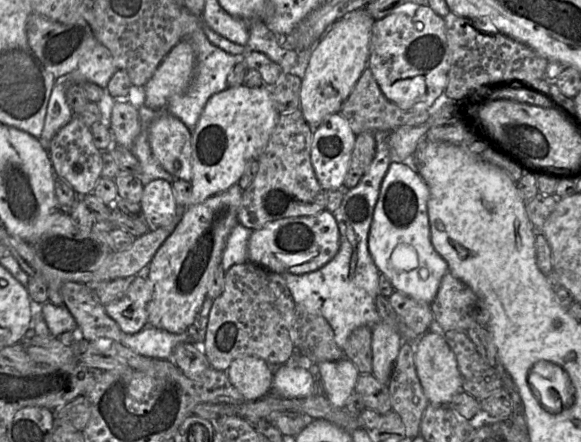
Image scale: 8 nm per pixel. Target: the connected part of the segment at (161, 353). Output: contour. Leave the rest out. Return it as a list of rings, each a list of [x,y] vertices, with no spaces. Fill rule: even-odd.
[[[146,326],[135,334],[122,333],[120,343],[133,352],[148,358],[172,359],[175,347],[189,341],[187,332],[175,334],[153,326]]]

